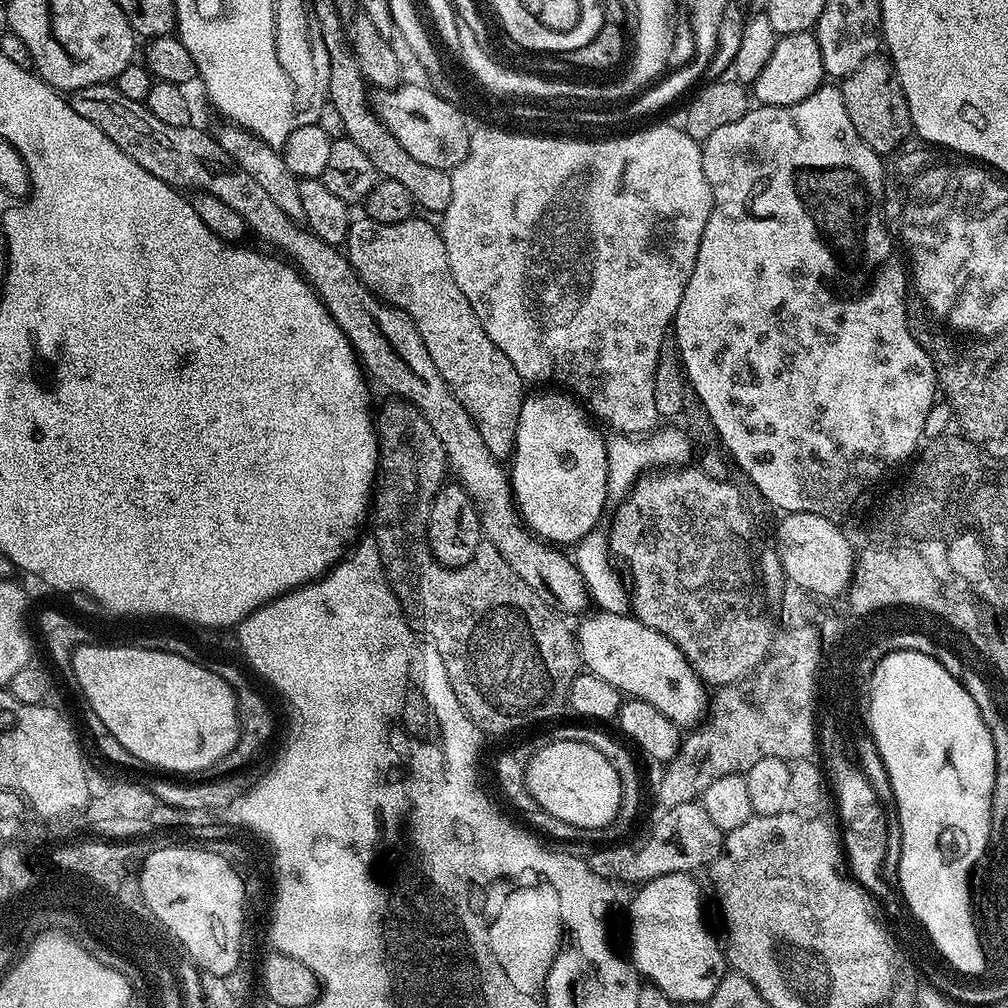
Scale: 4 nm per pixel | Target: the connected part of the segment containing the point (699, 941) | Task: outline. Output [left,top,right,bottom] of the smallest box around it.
[628,872,726,1005]

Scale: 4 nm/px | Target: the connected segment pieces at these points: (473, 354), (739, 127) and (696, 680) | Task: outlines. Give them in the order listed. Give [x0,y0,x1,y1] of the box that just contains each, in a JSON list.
[[346,218,526,461],[674,83,938,514],[574,610,710,726]]

